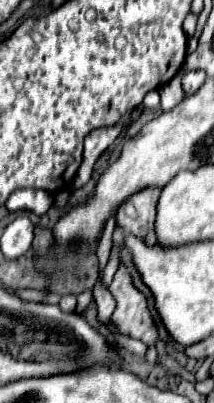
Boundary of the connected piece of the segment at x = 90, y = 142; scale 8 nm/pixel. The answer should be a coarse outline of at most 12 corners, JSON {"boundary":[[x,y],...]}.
{"boundary":[[127,124],[91,130],[85,136],[82,162],[72,184],[87,184],[93,164]]}

